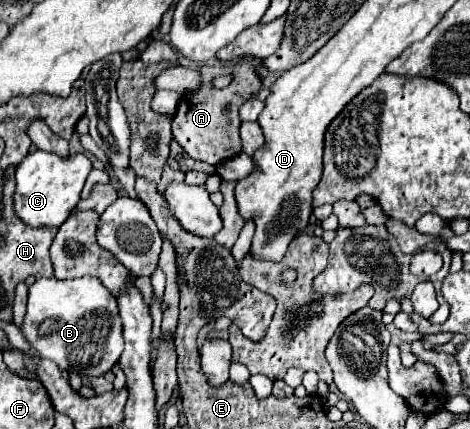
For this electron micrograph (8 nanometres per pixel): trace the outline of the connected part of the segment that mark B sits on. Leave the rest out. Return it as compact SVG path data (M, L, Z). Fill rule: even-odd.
M91 276L75 280L39 278L33 286L29 286L21 332L41 358L49 358L59 366L59 370L77 372L83 378L103 376L115 366L123 352L117 300L111 298L111 292L107 292L97 278ZM45 320L47 326L41 326Z

